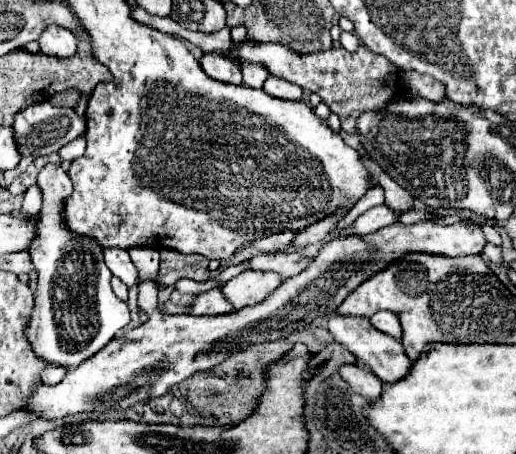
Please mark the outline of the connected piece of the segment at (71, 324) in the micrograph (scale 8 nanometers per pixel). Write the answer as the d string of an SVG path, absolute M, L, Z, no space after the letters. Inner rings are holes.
M45 164L37 184L43 190L43 208L39 212L37 240L31 244L29 252L33 254L39 284L27 338L35 354L49 364L75 368L105 348L117 330L129 324L129 308L111 290L111 272L103 262L103 248L91 238L71 234L61 224L63 198L73 190L67 172L61 164Z

